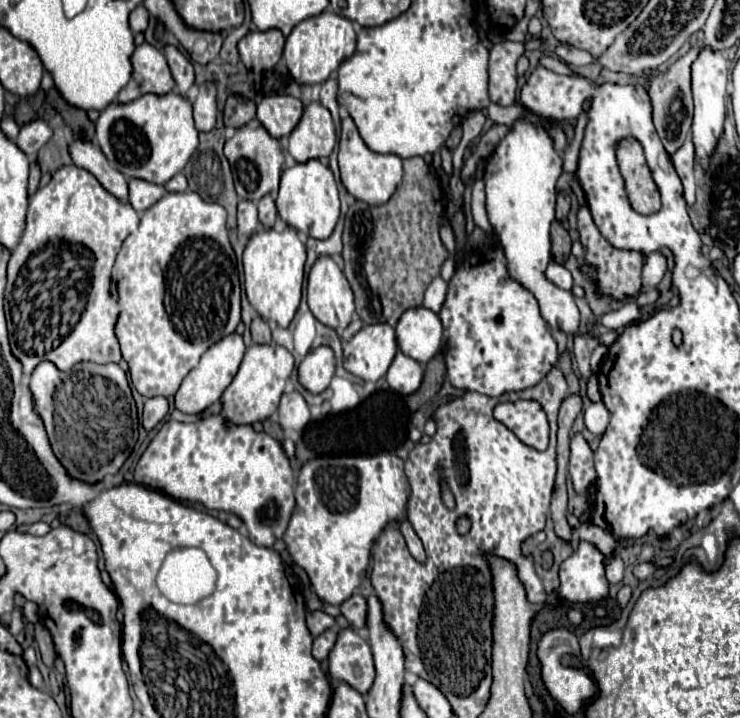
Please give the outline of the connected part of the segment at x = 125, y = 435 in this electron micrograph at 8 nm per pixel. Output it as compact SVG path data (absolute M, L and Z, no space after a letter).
M41 361L29 377L29 387L35 399L35 409L45 423L51 447L71 477L85 483L97 483L103 481L105 475L115 475L121 469L137 441L139 419L127 375L117 363L79 363L73 367L73 371L63 373L51 365L51 361Z

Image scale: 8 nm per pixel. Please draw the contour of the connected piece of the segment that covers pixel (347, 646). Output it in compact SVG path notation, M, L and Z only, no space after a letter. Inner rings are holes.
M345 627L329 653L329 675L333 681L345 681L361 695L369 691L375 679L371 647L361 633Z

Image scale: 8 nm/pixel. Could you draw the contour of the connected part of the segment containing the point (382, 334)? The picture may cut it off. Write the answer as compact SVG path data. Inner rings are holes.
M387 323L365 325L343 347L343 353L343 365L349 373L363 381L377 381L387 373L397 353L395 329Z

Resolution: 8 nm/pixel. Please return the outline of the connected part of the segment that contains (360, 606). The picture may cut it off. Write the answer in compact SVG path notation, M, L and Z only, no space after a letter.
M353 593L347 601L343 601L343 605L339 607L343 617L355 627L355 629L361 629L367 625L367 601L363 595L359 593Z

